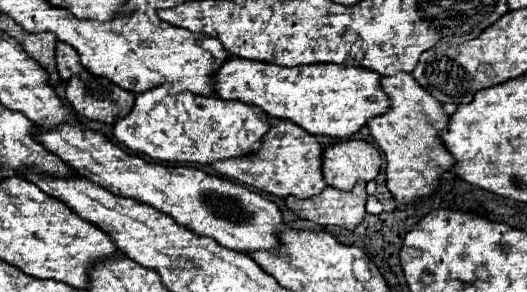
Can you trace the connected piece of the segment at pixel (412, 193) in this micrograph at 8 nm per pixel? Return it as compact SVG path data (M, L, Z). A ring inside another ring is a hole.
M398 73L394 77L384 77L382 79L382 89L390 97L392 109L386 115L370 119L368 127L370 127L370 133L372 133L374 141L380 145L382 153L386 155L386 185L388 185L388 191L392 193L392 197L398 203L412 205L418 197L430 197L432 193L436 193L438 187L440 187L440 175L446 173L448 169L452 169L454 163L456 163L452 153L448 153L448 149L444 147L444 143L440 139L440 131L448 125L450 117L444 113L442 103L436 101L430 93L426 93L410 73Z

